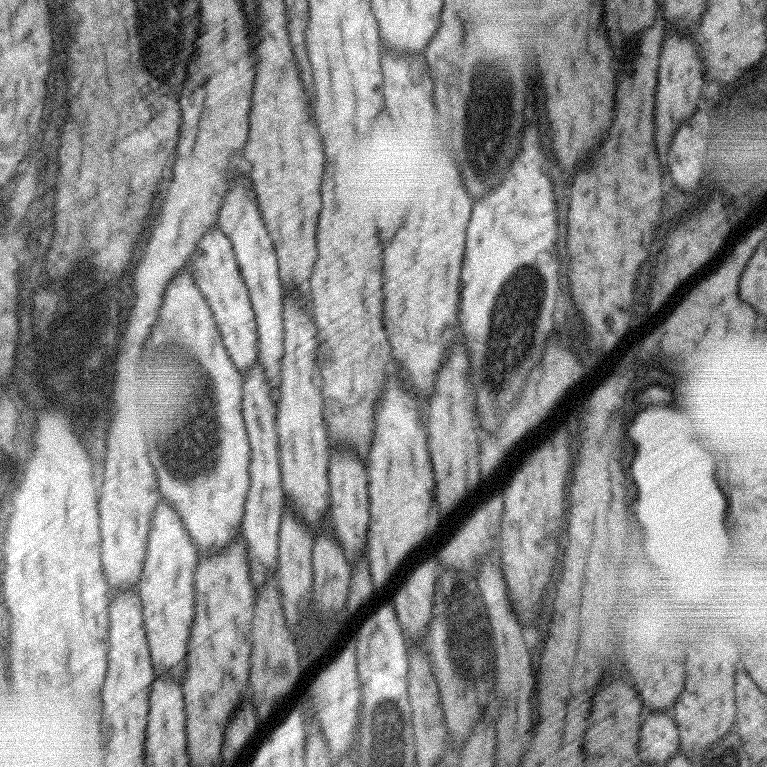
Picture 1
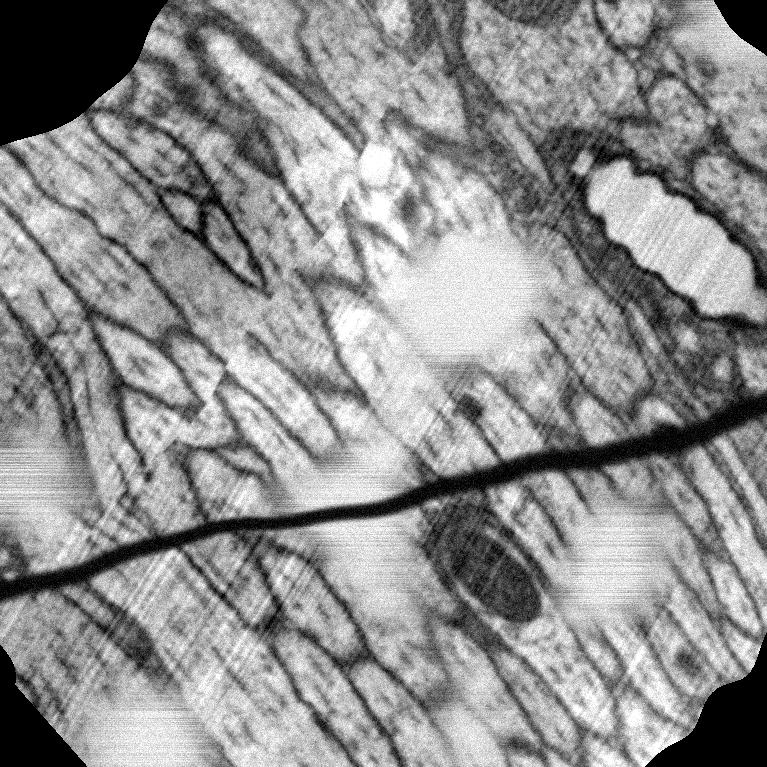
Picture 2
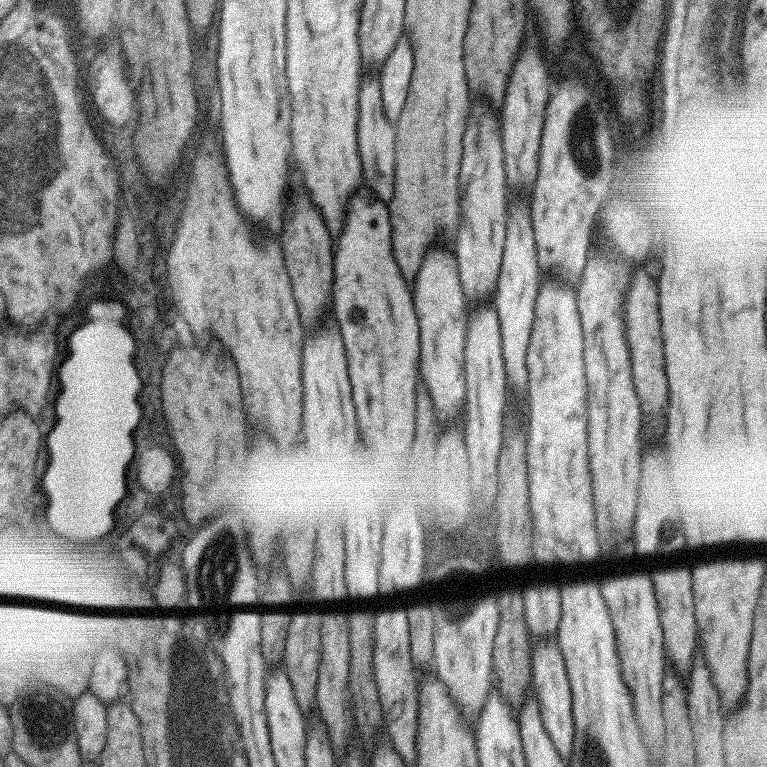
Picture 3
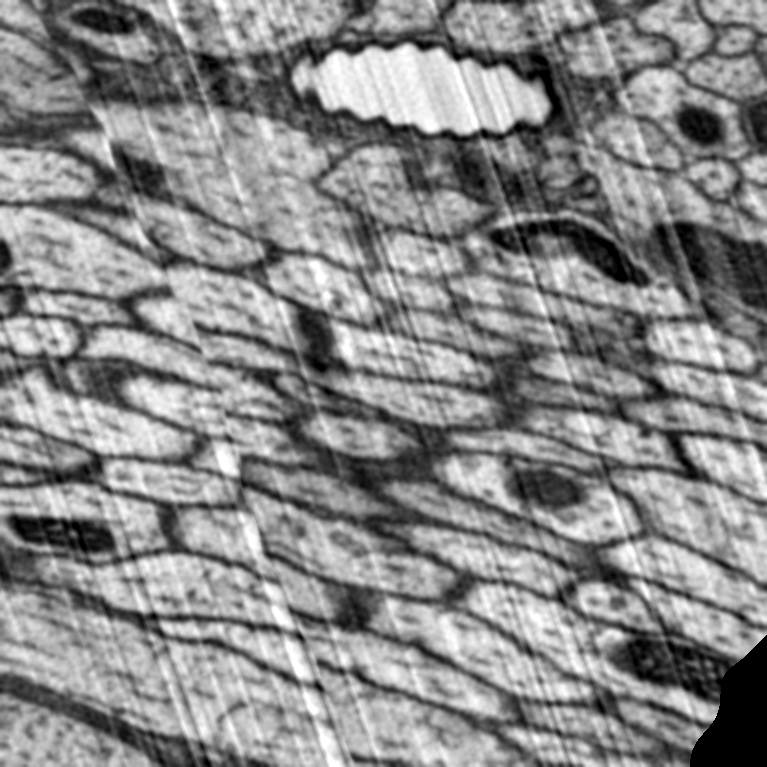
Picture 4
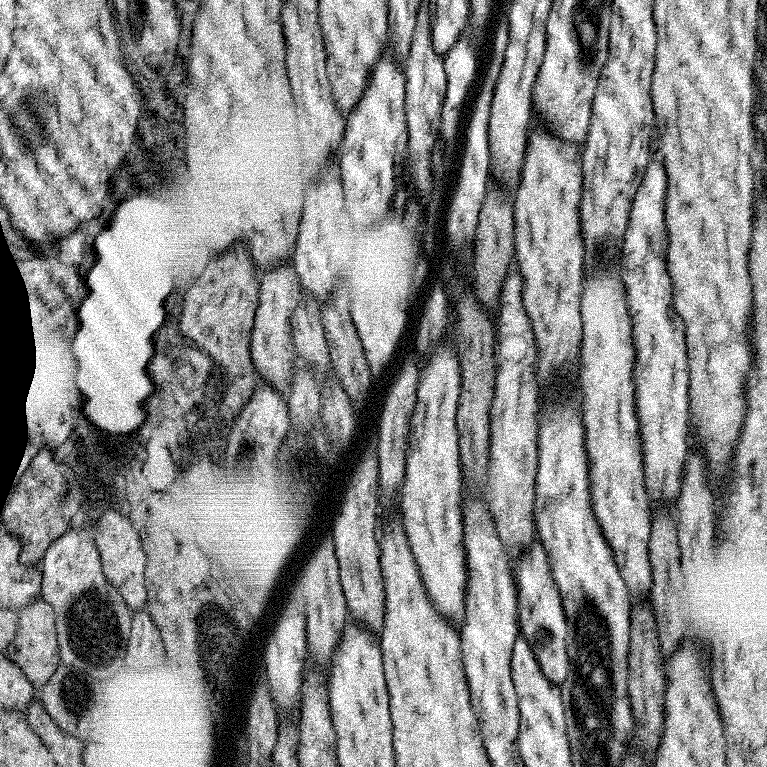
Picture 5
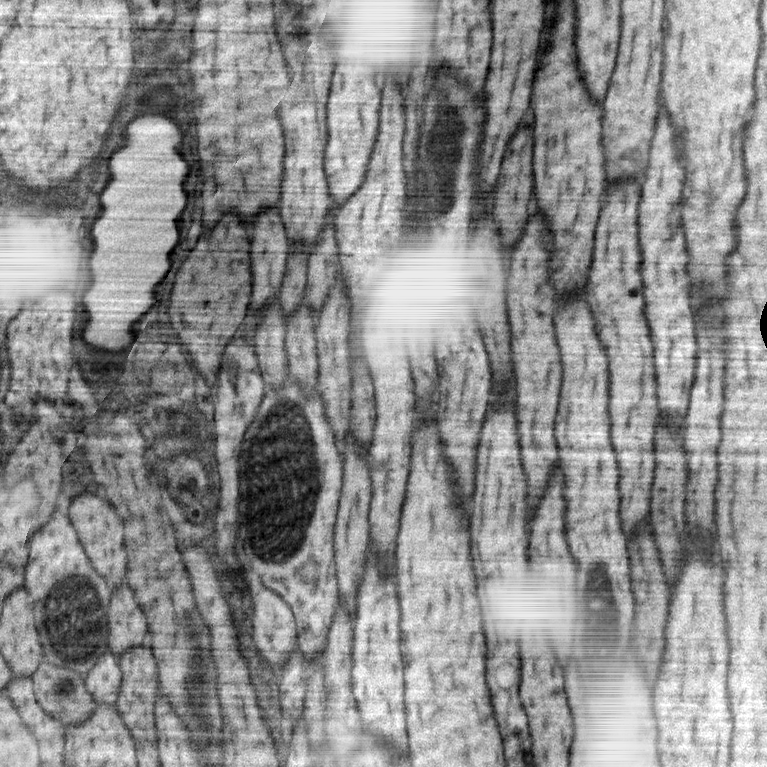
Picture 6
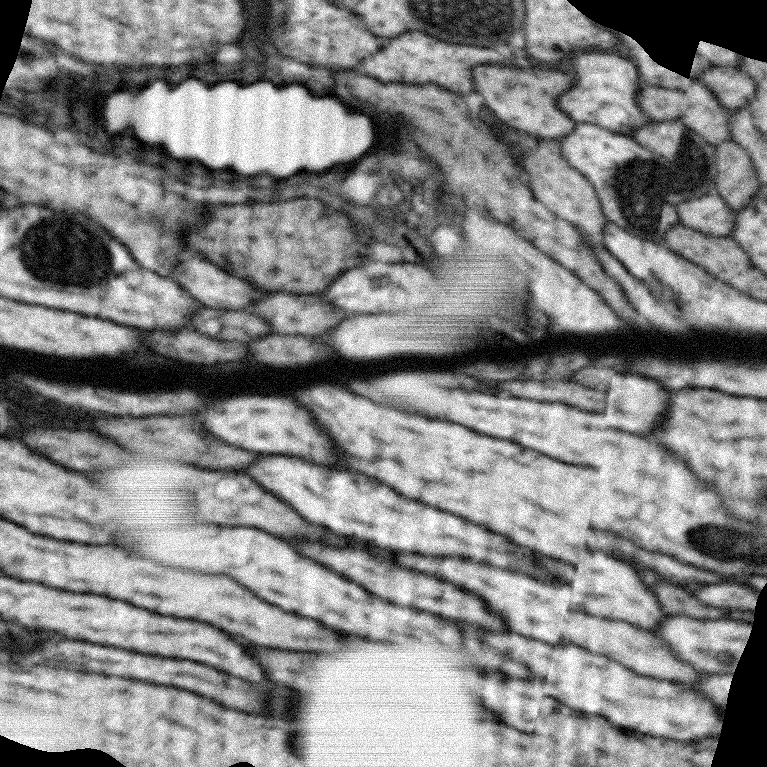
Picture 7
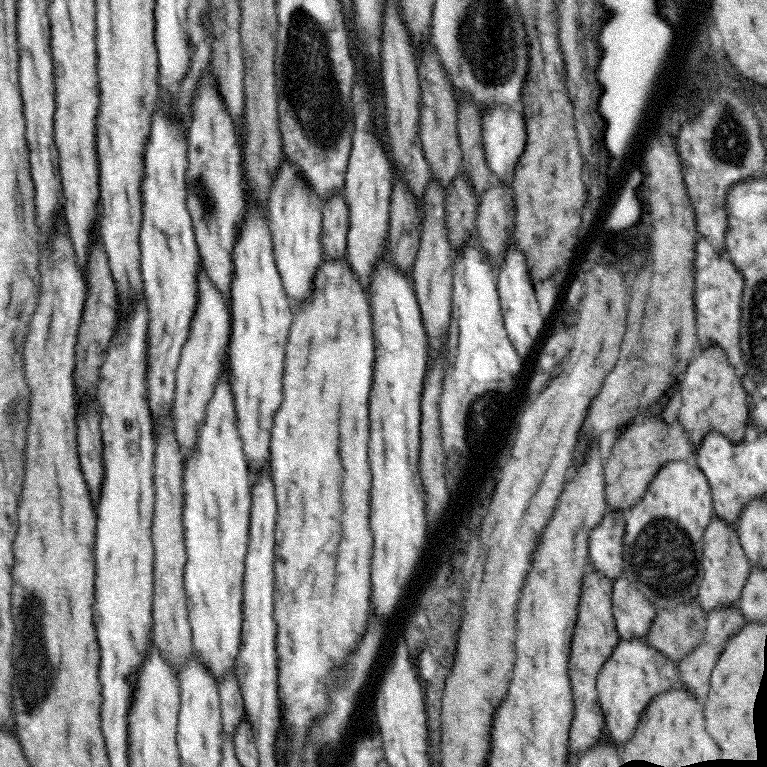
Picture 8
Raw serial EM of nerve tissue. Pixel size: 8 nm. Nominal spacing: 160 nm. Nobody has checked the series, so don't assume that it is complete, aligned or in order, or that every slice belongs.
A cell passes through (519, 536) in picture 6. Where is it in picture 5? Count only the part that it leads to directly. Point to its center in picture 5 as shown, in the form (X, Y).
(491, 610)

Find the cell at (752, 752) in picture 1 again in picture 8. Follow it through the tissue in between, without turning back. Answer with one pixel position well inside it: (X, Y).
(726, 566)

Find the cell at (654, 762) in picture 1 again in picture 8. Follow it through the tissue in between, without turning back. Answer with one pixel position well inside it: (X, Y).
(606, 558)

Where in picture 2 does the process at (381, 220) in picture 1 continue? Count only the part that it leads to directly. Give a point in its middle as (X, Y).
(219, 233)

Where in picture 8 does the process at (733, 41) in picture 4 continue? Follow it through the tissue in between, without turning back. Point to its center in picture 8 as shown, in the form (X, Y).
(756, 531)

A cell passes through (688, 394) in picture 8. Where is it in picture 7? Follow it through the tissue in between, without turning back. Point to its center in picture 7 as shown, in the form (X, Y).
(526, 101)

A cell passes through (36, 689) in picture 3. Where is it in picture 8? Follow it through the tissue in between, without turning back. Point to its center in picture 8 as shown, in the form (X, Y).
(674, 633)

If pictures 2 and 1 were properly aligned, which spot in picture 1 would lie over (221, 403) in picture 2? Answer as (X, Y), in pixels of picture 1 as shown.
(245, 286)

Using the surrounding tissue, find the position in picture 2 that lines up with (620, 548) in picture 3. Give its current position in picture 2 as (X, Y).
(307, 611)

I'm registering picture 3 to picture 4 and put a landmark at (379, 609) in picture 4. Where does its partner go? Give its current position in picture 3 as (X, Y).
(615, 467)

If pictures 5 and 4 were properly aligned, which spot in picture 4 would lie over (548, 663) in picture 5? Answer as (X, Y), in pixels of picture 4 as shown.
(610, 613)

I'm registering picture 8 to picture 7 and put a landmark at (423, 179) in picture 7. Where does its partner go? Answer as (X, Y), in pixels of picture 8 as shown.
(601, 355)

